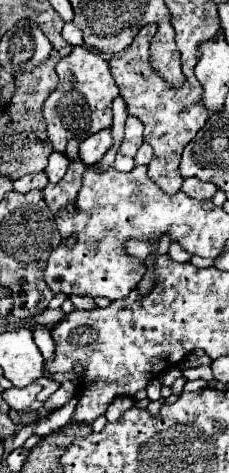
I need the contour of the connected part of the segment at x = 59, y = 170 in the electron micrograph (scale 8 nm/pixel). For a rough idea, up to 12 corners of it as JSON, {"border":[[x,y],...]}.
{"border":[[59,152],[49,156],[45,174],[57,184],[67,172],[67,158]]}

